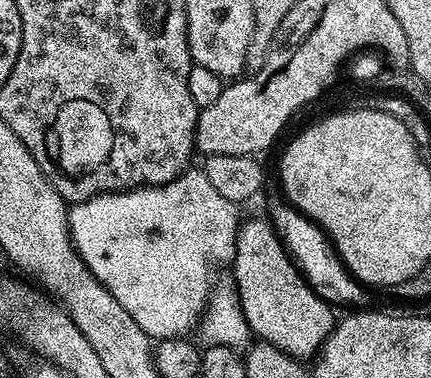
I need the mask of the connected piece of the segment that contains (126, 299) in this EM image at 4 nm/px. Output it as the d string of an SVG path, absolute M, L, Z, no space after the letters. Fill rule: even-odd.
M189 168L174 180L161 186L138 186L134 190L116 190L113 194L99 194L93 198L87 198L84 202L75 203L68 212L68 233L71 234L72 244L86 264L86 268L112 293L114 300L118 300L118 304L122 304L122 308L126 308L126 312L130 312L130 316L134 316L134 321L140 325L142 332L146 332L149 338L153 340L182 338L191 335L191 330L193 333L199 327L204 311L208 309L208 300L212 297L214 289L212 262L220 262L223 258L231 260L236 256L236 232L240 229L242 221L242 215L238 211L240 210L236 204L226 200L210 184L210 180L204 175L203 169Z

